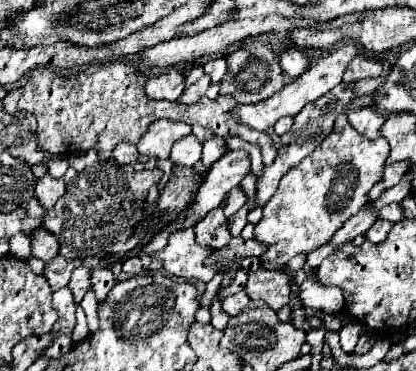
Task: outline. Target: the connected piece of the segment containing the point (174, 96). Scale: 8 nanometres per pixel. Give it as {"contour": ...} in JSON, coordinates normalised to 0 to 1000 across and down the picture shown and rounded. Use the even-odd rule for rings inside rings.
{"contour":[[[404,183],[351,221],[351,259],[361,270],[428,270],[442,237],[442,205],[423,183]]]}

